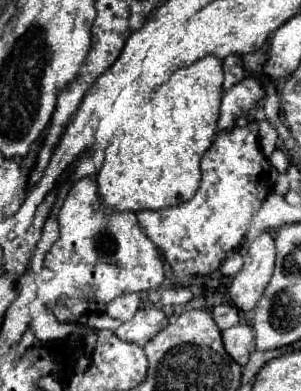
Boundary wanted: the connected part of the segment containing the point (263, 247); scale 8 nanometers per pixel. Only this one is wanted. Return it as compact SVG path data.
M270 232L260 234L244 250L244 266L232 278L232 284L228 288L232 302L240 312L250 312L256 308L256 302L260 302L264 288L272 278L274 260L276 248Z

